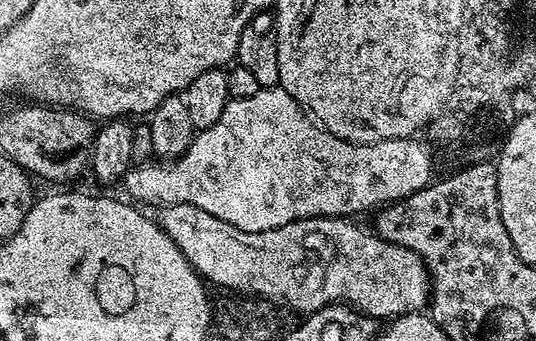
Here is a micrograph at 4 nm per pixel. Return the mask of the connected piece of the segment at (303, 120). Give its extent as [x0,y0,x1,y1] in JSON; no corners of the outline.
[122,85,434,233]

